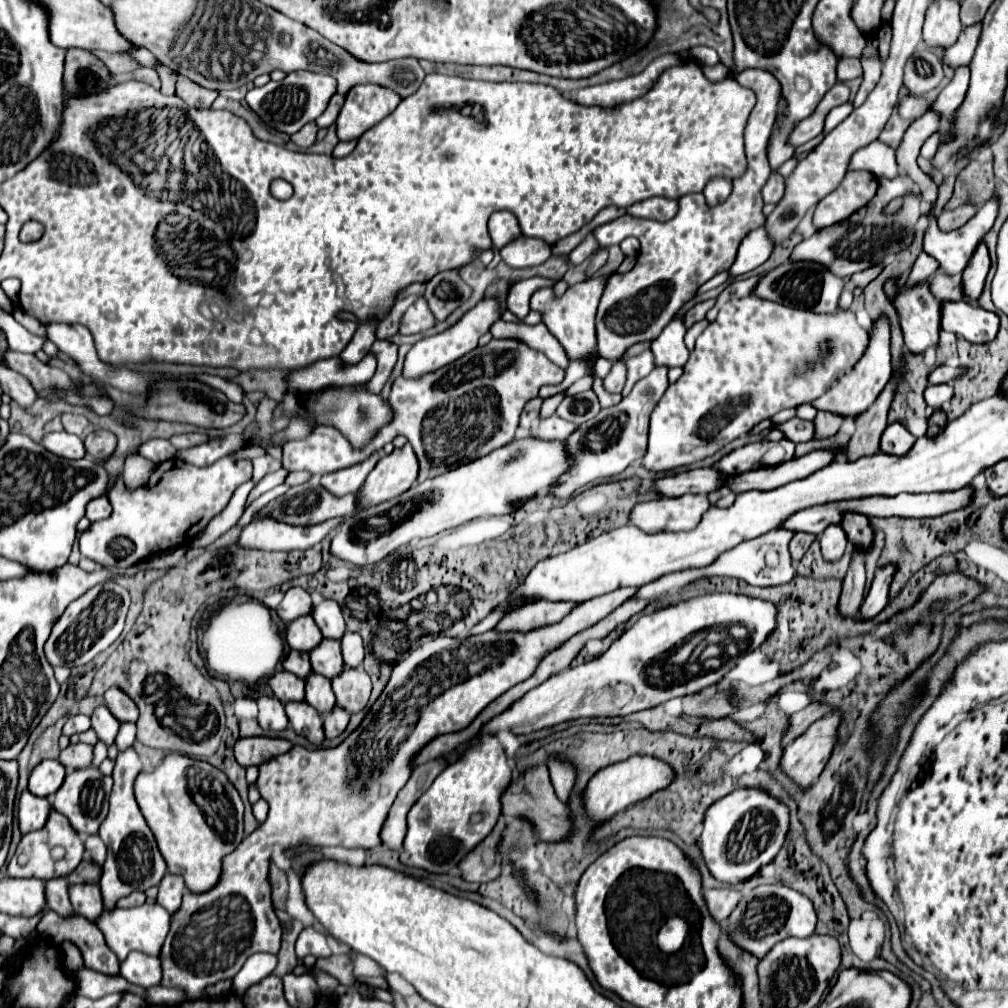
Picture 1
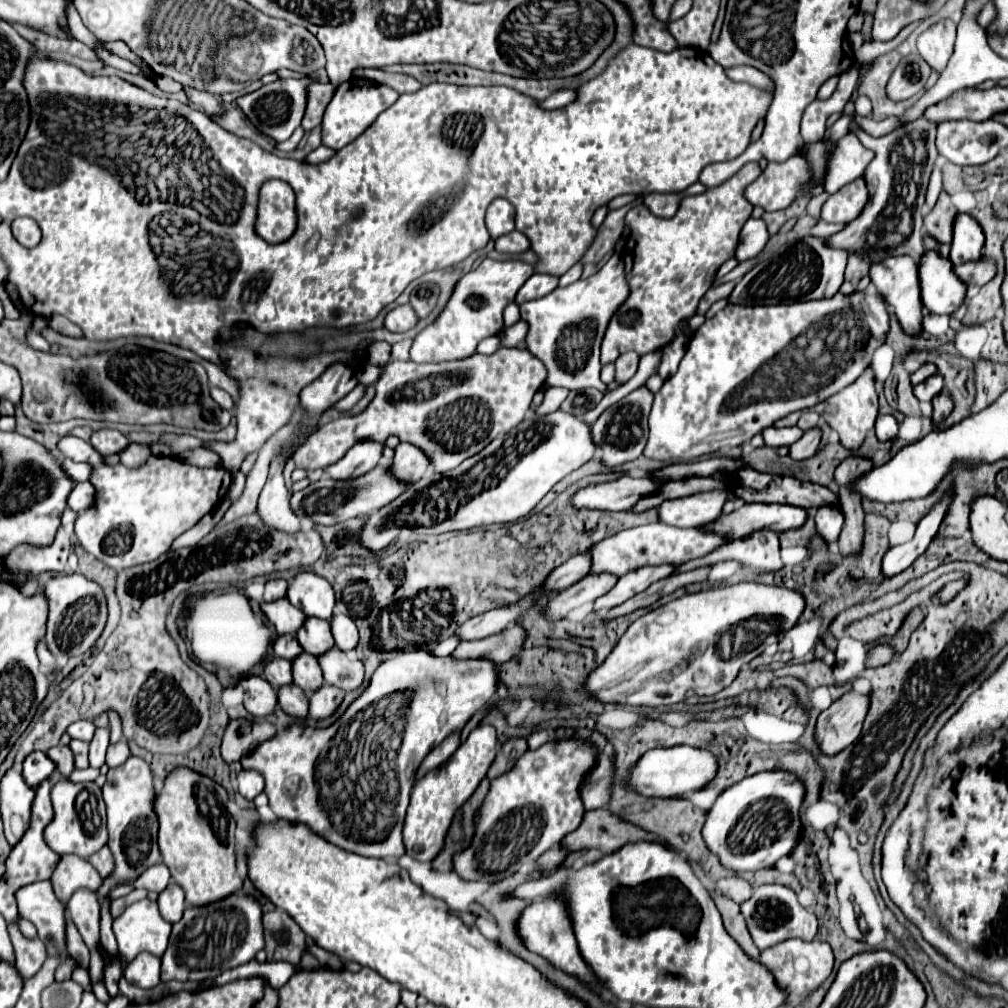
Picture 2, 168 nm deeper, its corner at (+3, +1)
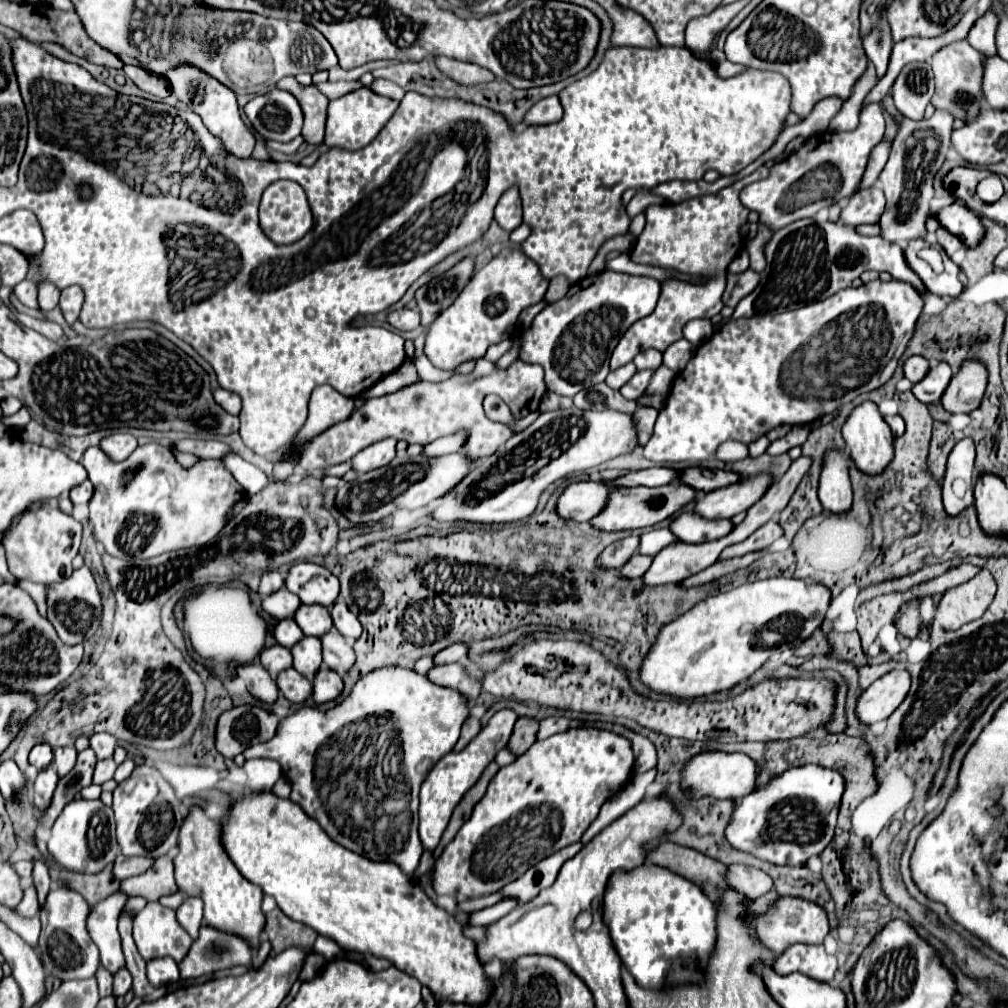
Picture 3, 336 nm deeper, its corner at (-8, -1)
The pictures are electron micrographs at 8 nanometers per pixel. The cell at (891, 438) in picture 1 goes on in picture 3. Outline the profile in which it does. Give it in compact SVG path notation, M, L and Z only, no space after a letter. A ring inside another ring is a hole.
M885 415L885 421L889 423L889 427L891 427L891 431L893 431L893 437L899 437L899 435L903 435L905 433L905 421L899 417L899 415Z

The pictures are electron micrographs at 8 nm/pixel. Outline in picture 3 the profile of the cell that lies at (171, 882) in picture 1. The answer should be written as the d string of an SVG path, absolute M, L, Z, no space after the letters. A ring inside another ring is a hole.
M185 895L181 907L177 909L177 921L193 939L197 939L197 931L203 923L203 901L199 897Z

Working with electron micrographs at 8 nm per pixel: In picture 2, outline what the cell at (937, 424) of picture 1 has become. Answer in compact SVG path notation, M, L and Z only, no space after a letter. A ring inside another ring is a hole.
M938 393L938 395L932 399L932 405L934 405L934 417L932 417L934 423L944 421L944 419L950 415L952 407L954 407L950 395L946 395L946 393Z

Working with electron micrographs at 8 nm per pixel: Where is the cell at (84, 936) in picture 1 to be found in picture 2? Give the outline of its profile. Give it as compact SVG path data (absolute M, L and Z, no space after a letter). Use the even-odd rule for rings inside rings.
M112 959L112 961L106 961L106 967L104 967L104 979L106 979L106 989L110 993L110 997L116 997L120 991L118 991L118 979L120 979L122 971L120 971L120 959Z

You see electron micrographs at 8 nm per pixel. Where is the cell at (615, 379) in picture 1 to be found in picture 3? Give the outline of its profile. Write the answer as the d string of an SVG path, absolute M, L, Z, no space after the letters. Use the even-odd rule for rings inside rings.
M645 349L641 351L635 359L633 359L637 371L643 371L643 369L657 369L661 365L661 353L657 349Z

